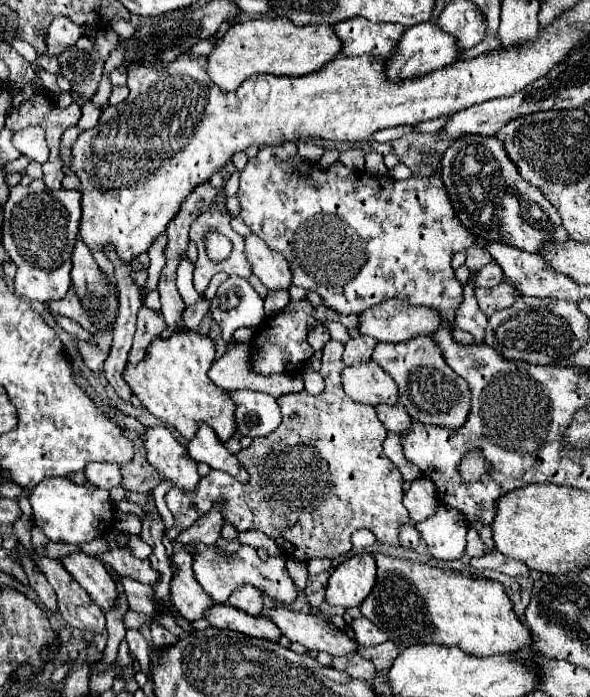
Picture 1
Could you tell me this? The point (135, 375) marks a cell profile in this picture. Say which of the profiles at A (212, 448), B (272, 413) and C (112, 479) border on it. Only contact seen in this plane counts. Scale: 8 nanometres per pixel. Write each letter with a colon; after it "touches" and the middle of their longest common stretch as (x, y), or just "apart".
A: touches (211, 429)
B: touches (234, 411)
C: apart

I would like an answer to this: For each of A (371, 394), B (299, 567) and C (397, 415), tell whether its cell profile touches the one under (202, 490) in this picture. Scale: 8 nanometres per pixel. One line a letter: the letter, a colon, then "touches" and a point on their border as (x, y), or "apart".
A: touches (349, 395)
B: touches (297, 559)
C: touches (380, 420)

